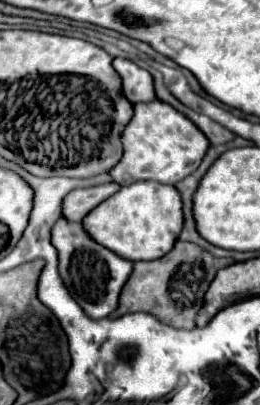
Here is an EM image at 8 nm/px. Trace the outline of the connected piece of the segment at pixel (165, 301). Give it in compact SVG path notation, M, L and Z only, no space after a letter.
M179 240L161 260L135 264L133 274L119 296L119 308L111 314L111 318L119 318L127 312L149 312L169 326L195 328L195 316L201 310L209 282L215 278L217 270L229 266L231 262L231 258L215 258L205 248Z

